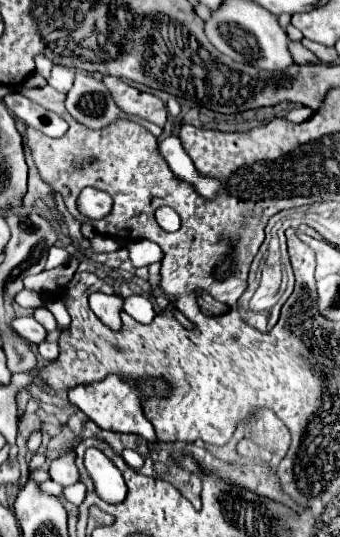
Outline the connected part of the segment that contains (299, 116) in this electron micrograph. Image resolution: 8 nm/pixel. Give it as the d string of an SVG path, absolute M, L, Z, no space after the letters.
M300 106L291 110L285 118L292 123L302 123L314 114L314 111L308 107Z

